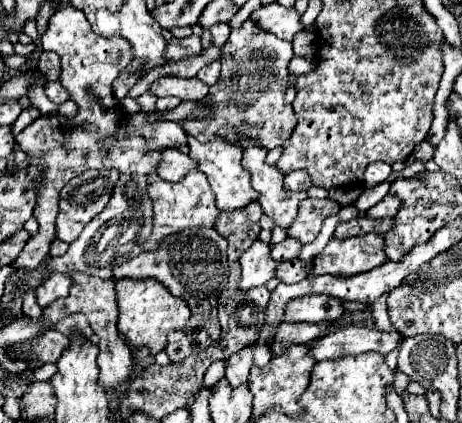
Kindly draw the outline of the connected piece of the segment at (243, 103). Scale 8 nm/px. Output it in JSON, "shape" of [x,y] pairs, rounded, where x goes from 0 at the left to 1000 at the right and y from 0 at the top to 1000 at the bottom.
{"shape":[[[537,43],[519,66],[502,66],[494,99],[481,109],[476,189],[455,203],[455,222],[442,236],[442,251],[459,251],[459,270],[433,284],[398,284],[390,298],[398,298],[403,317],[424,322],[429,336],[485,326],[489,336],[528,350],[519,326],[537,322],[554,336],[554,345],[571,345],[576,355],[610,345],[641,298],[632,246],[619,246],[615,236],[615,217],[628,203],[623,147],[632,132],[636,123],[628,99],[563,71],[563,61]]]}

